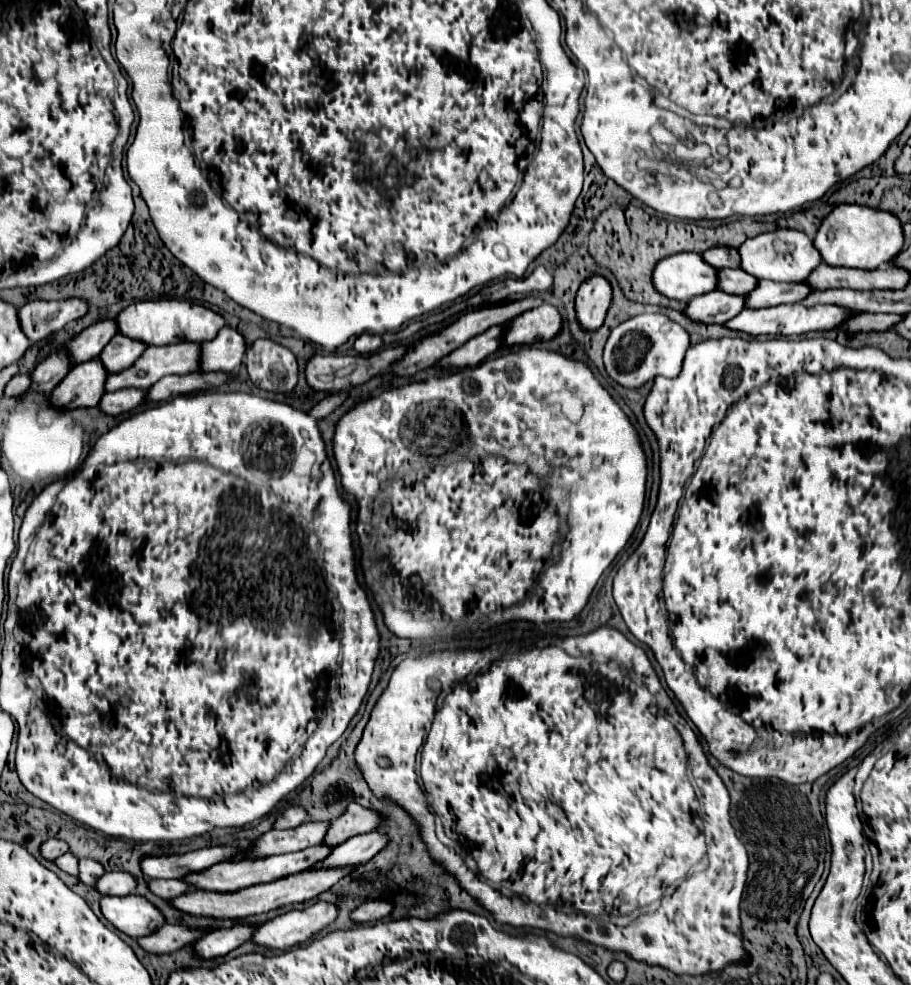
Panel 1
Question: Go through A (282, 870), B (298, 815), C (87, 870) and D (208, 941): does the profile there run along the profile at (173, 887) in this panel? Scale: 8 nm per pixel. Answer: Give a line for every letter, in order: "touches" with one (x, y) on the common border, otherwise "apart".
A: touches (189, 883)
B: apart
C: apart
D: apart

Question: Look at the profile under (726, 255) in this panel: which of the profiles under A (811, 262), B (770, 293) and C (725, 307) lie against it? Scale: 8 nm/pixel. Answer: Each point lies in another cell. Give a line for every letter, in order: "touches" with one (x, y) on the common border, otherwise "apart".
A: touches (739, 257)
B: apart
C: apart

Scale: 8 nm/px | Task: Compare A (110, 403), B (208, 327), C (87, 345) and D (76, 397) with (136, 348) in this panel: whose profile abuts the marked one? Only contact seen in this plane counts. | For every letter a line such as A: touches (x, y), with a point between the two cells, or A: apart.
A: apart
B: touches (133, 338)
C: touches (106, 345)
D: touches (104, 366)

